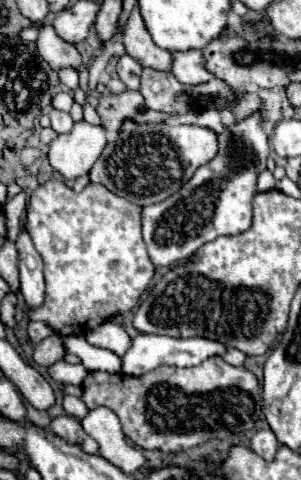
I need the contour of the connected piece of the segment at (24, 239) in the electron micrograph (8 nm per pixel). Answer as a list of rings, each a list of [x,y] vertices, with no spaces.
[[[26,230],[20,232],[16,240],[16,248],[20,254],[20,292],[28,304],[28,308],[40,308],[44,304],[44,274],[42,274],[42,258],[36,252]]]

